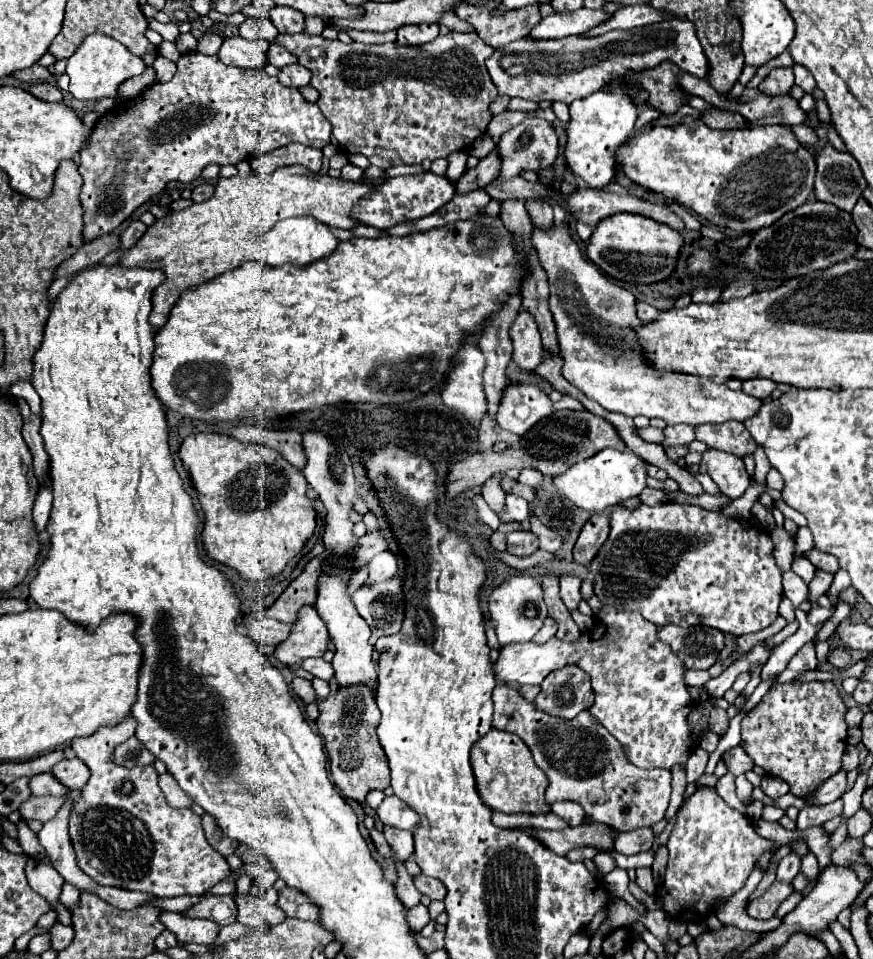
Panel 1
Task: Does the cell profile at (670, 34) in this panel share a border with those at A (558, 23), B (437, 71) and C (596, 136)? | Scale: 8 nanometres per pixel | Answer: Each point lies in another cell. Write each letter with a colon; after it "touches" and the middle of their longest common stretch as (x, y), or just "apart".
A: touches (556, 38)
B: touches (489, 73)
C: touches (589, 94)

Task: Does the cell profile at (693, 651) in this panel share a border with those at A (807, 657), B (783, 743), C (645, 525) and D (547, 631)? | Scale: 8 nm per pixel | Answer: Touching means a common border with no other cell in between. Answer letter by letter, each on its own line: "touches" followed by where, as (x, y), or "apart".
A: apart
B: apart
C: touches (695, 625)
D: apart

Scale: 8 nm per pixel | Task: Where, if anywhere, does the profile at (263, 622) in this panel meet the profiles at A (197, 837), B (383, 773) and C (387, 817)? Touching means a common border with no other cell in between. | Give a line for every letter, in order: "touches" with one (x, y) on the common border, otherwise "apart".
A: apart
B: apart
C: apart

